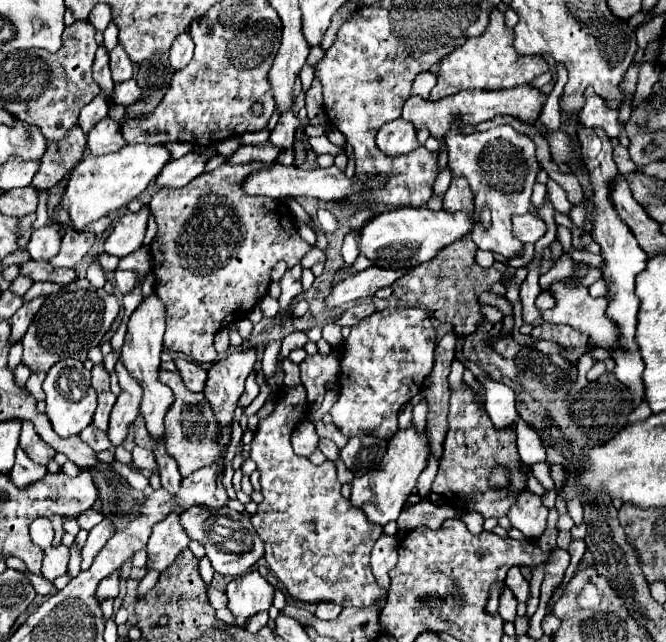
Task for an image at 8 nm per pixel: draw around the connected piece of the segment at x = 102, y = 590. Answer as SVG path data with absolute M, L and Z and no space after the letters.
M115 570L115 574L111 574L111 576L107 576L99 582L97 596L99 596L101 602L105 598L117 598L117 594L119 594L119 574L121 574L121 570Z

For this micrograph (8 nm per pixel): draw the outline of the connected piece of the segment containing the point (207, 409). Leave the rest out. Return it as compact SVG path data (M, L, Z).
M161 370L159 374L161 374L163 384L167 384L175 394L175 402L165 416L165 440L167 440L165 446L167 446L167 452L177 460L181 476L189 476L191 472L199 470L201 466L207 466L217 460L217 456L219 456L219 444L215 440L217 422L211 414L211 406L207 404L203 392L195 394L195 392L187 390L177 372Z

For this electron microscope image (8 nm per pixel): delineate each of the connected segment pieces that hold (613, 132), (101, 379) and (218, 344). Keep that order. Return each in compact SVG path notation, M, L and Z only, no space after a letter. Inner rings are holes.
M587 88L585 92L585 108L579 110L577 122L585 128L601 128L609 138L615 138L621 132L621 124L617 120L619 112L607 108L601 96L595 94L593 88Z
M101 362L101 364L95 364L93 370L91 370L91 374L93 374L91 384L93 384L95 392L105 392L105 390L109 390L109 372L105 370L103 362Z
M223 328L215 334L215 350L221 354L229 350L229 328Z

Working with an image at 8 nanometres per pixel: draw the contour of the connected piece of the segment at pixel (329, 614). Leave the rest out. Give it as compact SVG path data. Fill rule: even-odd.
M321 602L317 604L317 612L315 616L321 618L321 620L331 620L331 618L337 618L341 614L341 606L339 604L333 604L333 602Z

